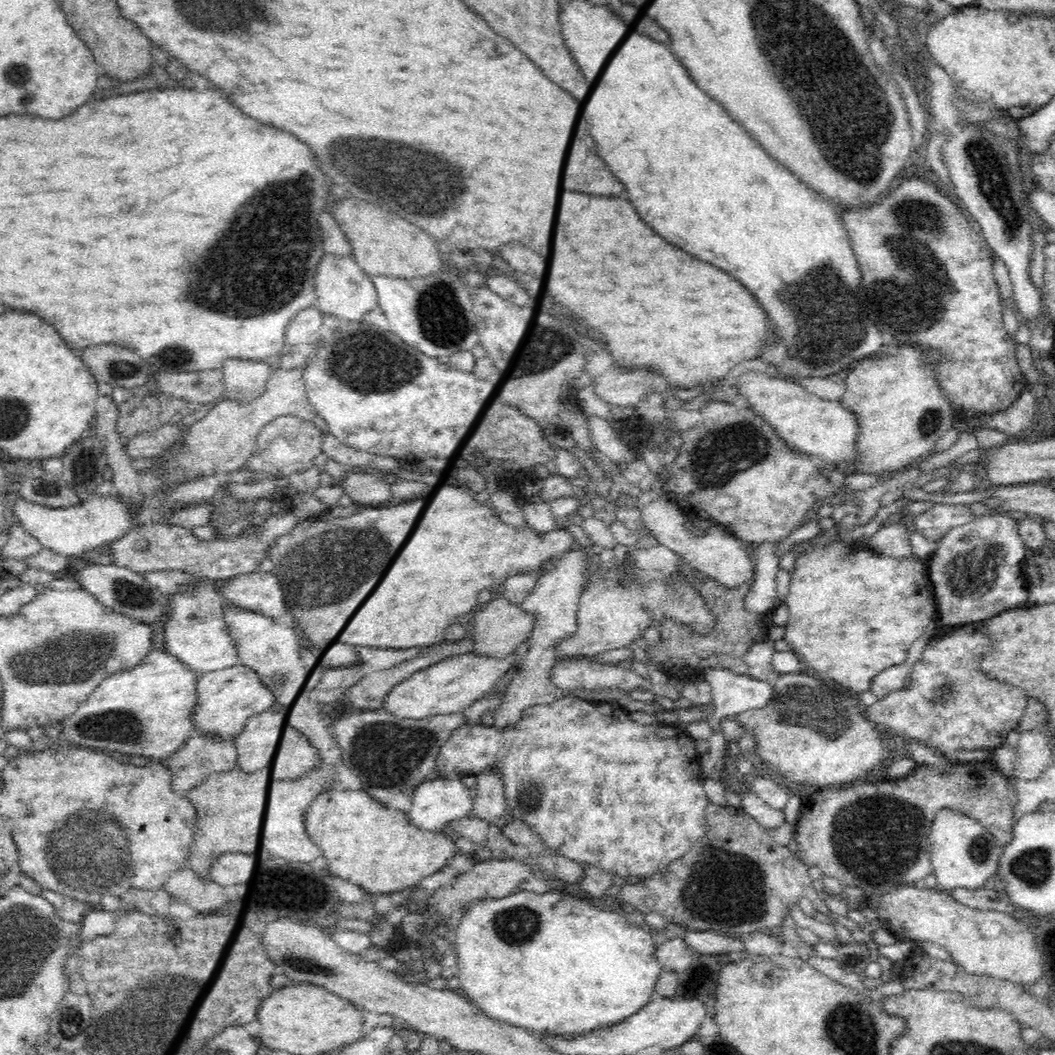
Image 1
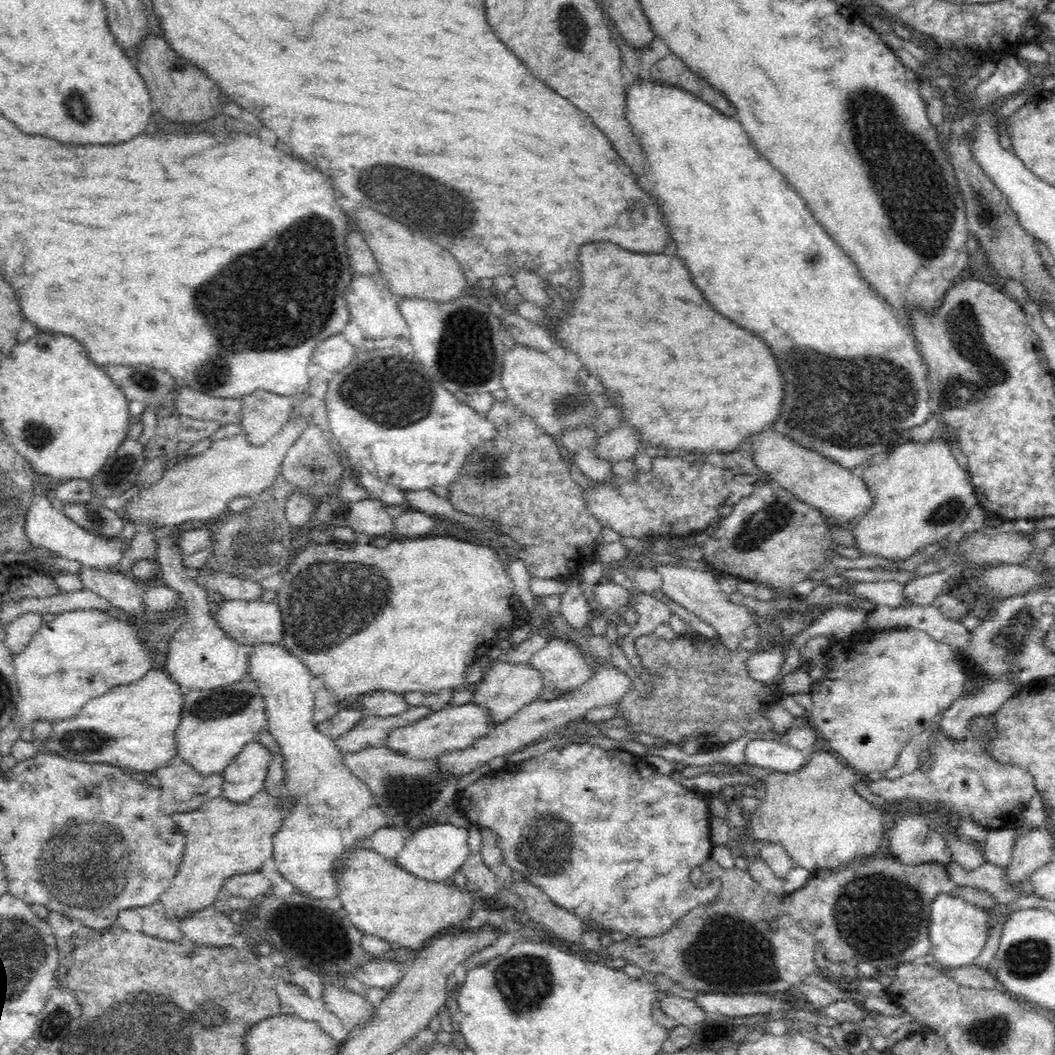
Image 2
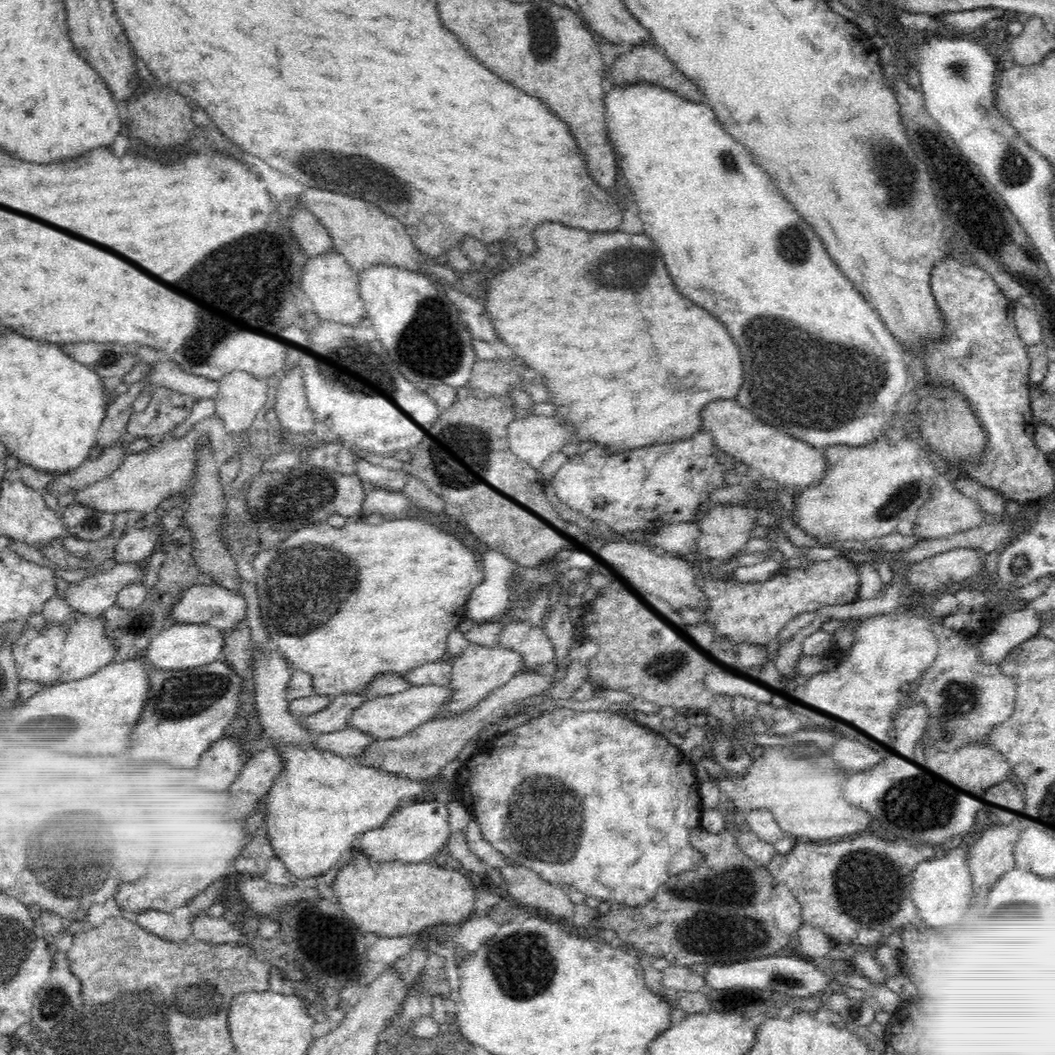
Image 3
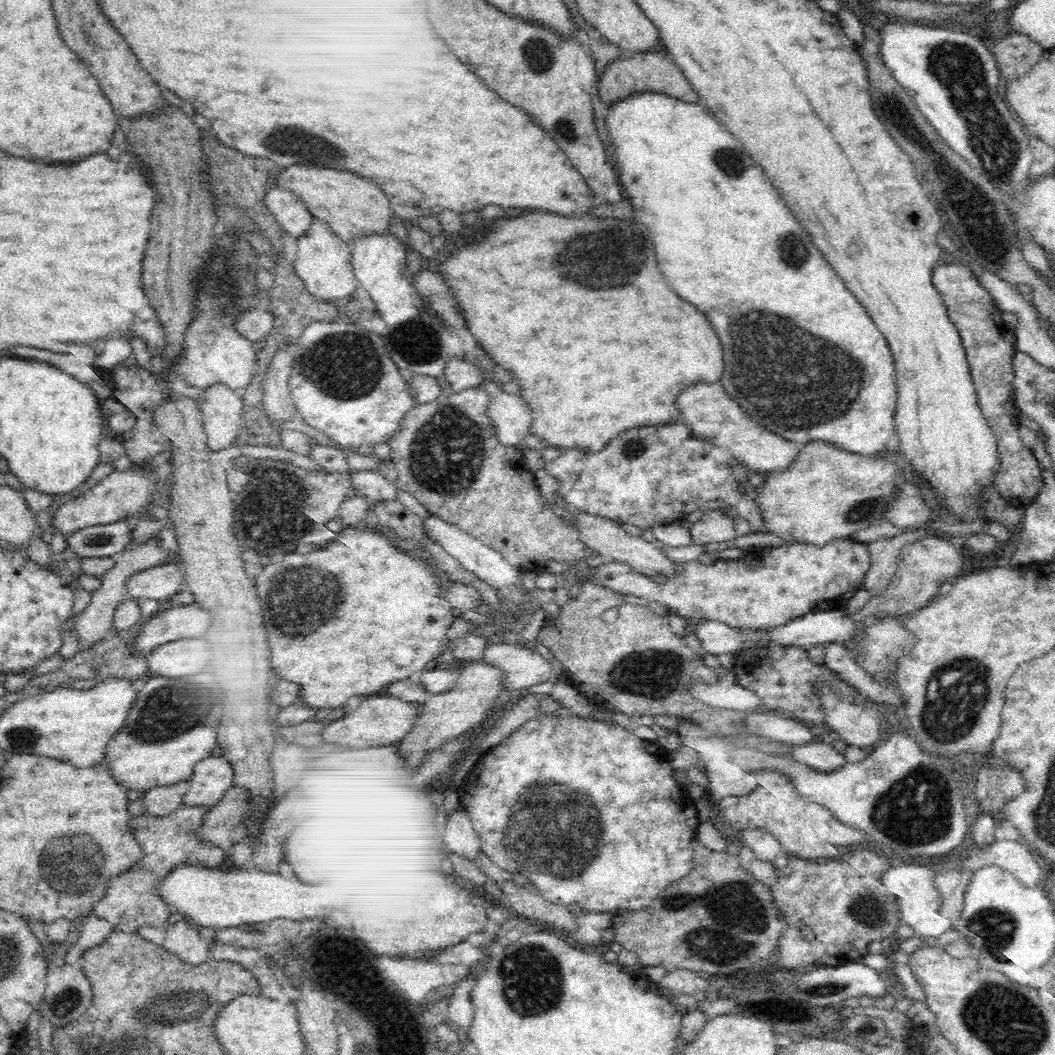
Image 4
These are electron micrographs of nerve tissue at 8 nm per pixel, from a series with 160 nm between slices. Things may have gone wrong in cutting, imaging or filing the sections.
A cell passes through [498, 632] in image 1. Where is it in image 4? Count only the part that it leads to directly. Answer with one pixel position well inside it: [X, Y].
[479, 688]

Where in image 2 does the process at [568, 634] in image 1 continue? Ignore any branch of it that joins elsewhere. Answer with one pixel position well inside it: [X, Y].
[564, 665]

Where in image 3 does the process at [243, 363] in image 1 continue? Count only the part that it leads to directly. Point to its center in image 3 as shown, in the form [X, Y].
[241, 398]

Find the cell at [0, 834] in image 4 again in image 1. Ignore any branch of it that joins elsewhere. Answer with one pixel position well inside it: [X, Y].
[85, 827]

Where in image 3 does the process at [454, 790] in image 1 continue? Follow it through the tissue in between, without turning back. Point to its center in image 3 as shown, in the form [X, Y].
[414, 833]

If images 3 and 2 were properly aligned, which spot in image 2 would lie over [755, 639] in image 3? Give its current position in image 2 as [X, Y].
[776, 655]

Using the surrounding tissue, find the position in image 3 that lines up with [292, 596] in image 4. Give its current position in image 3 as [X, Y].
[287, 586]

